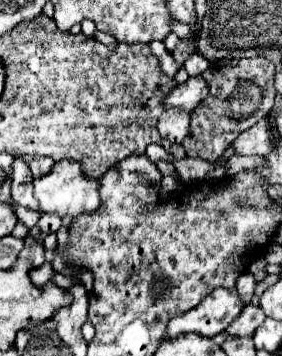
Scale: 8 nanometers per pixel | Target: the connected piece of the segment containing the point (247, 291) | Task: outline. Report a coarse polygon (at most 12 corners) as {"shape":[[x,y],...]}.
{"shape":[[253,274],[237,280],[237,292],[245,304],[251,302],[257,280]]}

